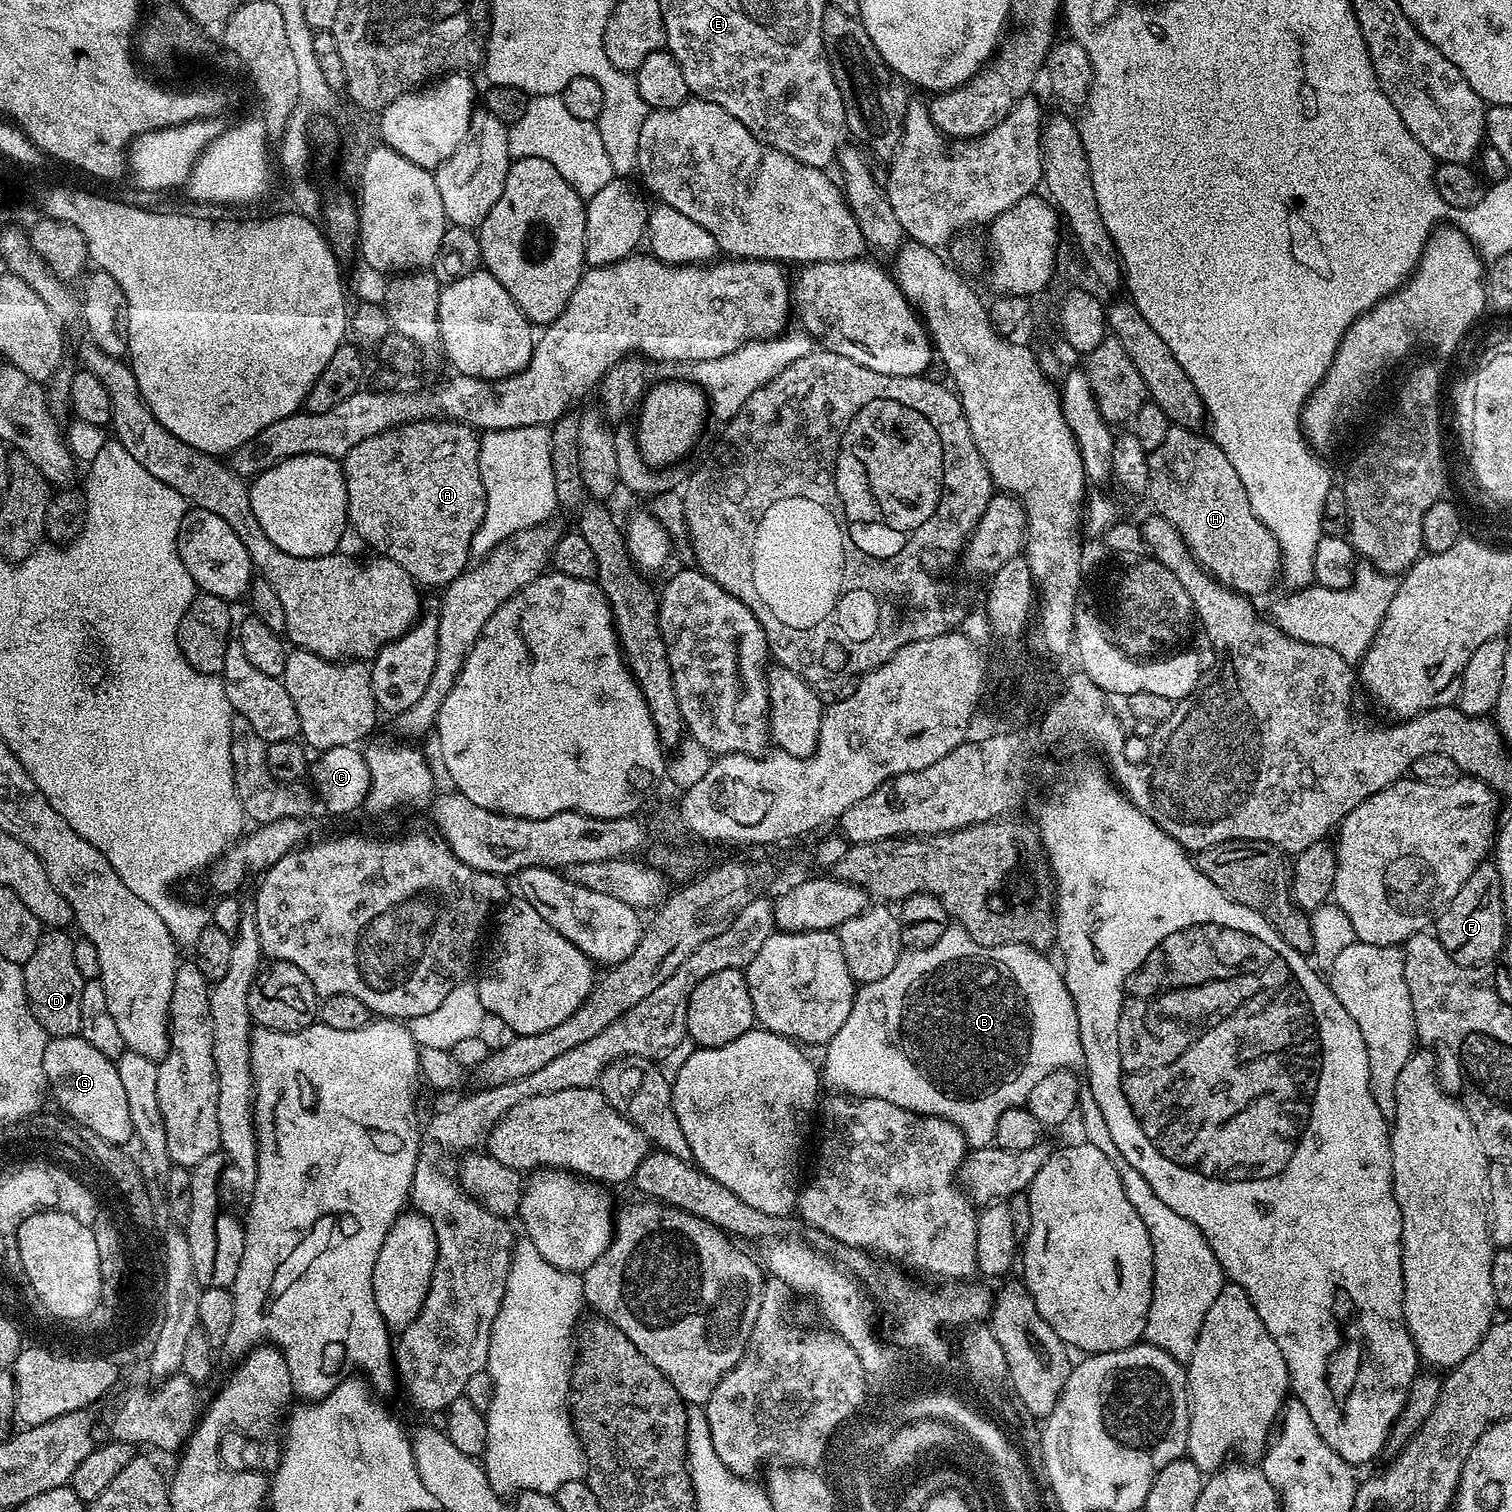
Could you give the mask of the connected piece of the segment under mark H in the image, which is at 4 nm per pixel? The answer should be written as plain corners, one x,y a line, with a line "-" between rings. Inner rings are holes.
1179,426
1169,427
1166,439
1163,440
1162,446
1158,446
1153,452
1148,453
1148,490
1146,493
1147,499
1152,499
1152,504
1157,513
1165,516
1171,524
1176,527
1178,534
1182,534
1182,538
1186,542
1186,546
1192,552
1192,557
1197,560
1200,567
1212,576
1215,580
1225,584
1227,588
1231,588
1233,592
1240,593
1241,596
1249,598
1257,598
1263,592
1268,592
1272,588
1272,583
1278,580
1282,572
1282,561
1280,558
1280,547
1278,542
1270,530
1266,530
1266,526
1262,526
1262,522
1254,514
1254,510
1250,510
1250,498
1246,498
1246,486
1242,486
1242,478
1238,478
1238,470
1234,470
1234,466
1230,466
1230,458
1226,458
1226,454
1216,444
1215,440
1207,435
1199,436
1199,431
1191,428
1181,428

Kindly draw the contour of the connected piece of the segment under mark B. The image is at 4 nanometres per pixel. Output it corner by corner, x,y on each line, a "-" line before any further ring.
950,926
946,930
946,934
942,934
942,938
938,938
938,942
934,942
934,946
926,946
925,948
910,948
901,951
898,962
894,966
894,970
890,970
890,974
886,974
886,978
878,978
878,982
870,982
863,985
857,991
854,998
854,1006
850,1010
850,1018
846,1018
846,1022
842,1022
842,1030
838,1030
838,1034
834,1034
834,1038
828,1041
826,1051
828,1053
824,1056
824,1068
822,1064
822,1080
825,1085
828,1084
829,1089
835,1090
840,1094
847,1094
853,1098
863,1098
869,1096
870,1098
882,1098
886,1102
890,1102
894,1106
902,1106
911,1112
920,1112
924,1116
937,1116
946,1122
950,1122
954,1126
958,1126
964,1134
964,1138
969,1149
975,1150
978,1148
989,1147
994,1141
994,1130
998,1126
998,1118
1002,1118
1002,1114
1006,1114
1008,1108
1019,1108
1027,1105
1028,1095
1030,1090
1034,1090
1034,1086
1038,1086
1038,1082
1042,1082
1042,1078
1046,1078
1046,1074
1050,1074
1059,1068
1066,1068
1069,1070
1075,1069
1077,1066
1084,1063
1084,1051
1082,1050
1082,1042
1080,1041
1080,1031
1078,1030
1078,1014
1074,1006
1074,998
1070,994
1070,990
1064,981
1064,973
1059,967
1056,968
1047,960
1043,951
1029,948
1026,944
1003,944
1002,946
982,946
978,942
974,942
974,938
970,936
965,928
959,926

